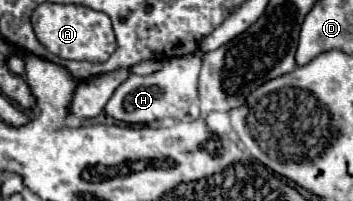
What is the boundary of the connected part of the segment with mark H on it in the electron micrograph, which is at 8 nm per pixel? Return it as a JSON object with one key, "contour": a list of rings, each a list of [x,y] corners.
{"contour":[[[184,55],[180,59],[168,59],[164,61],[164,69],[140,77],[130,75],[126,81],[120,83],[120,87],[114,91],[110,101],[106,103],[104,111],[122,123],[132,125],[148,125],[166,117],[182,119],[188,115],[190,103],[198,97],[198,71],[200,71],[200,57],[198,55]]]}

